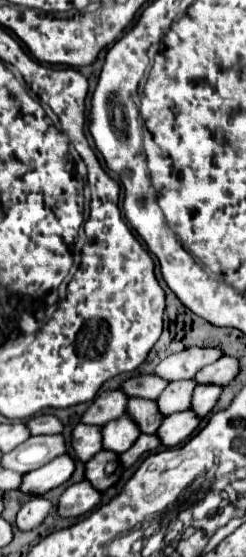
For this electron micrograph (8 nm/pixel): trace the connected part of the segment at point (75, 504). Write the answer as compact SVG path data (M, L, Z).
M80 481L80 483L74 483L70 485L62 497L60 497L60 503L58 503L58 513L62 517L78 517L78 515L84 515L88 511L92 511L94 507L100 505L100 499L102 499L102 491L94 489L90 485L90 481Z

